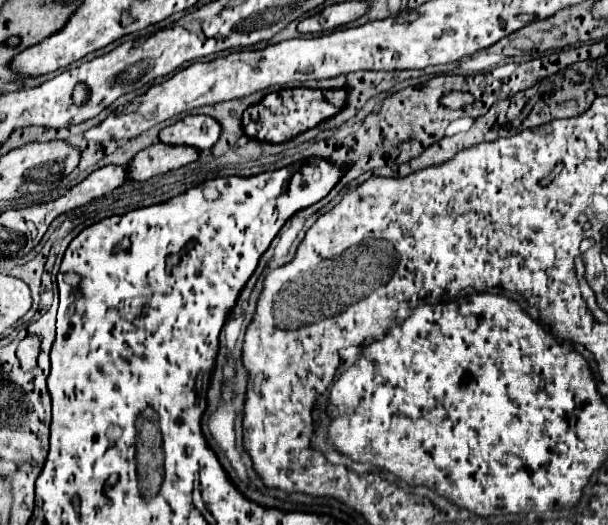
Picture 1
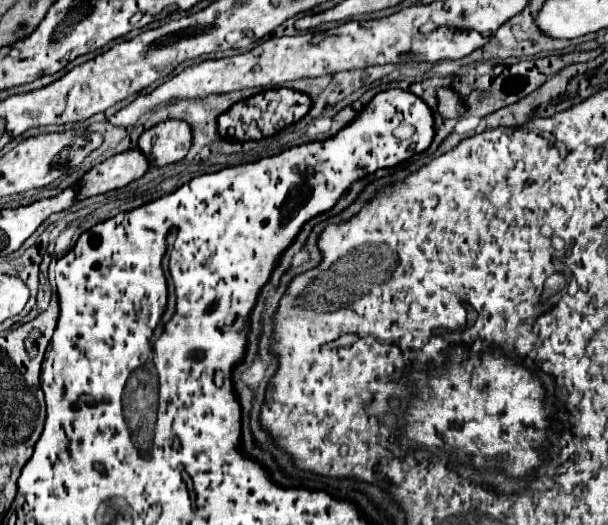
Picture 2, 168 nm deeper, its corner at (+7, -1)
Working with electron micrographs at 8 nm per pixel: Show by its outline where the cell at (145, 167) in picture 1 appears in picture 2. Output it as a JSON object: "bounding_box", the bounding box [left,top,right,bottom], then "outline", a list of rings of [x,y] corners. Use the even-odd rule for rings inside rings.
{"bounding_box":[78,150,150,200],"outline":[[[140,150],[120,152],[88,170],[78,182],[78,200],[122,188],[150,170],[150,160]]]}

